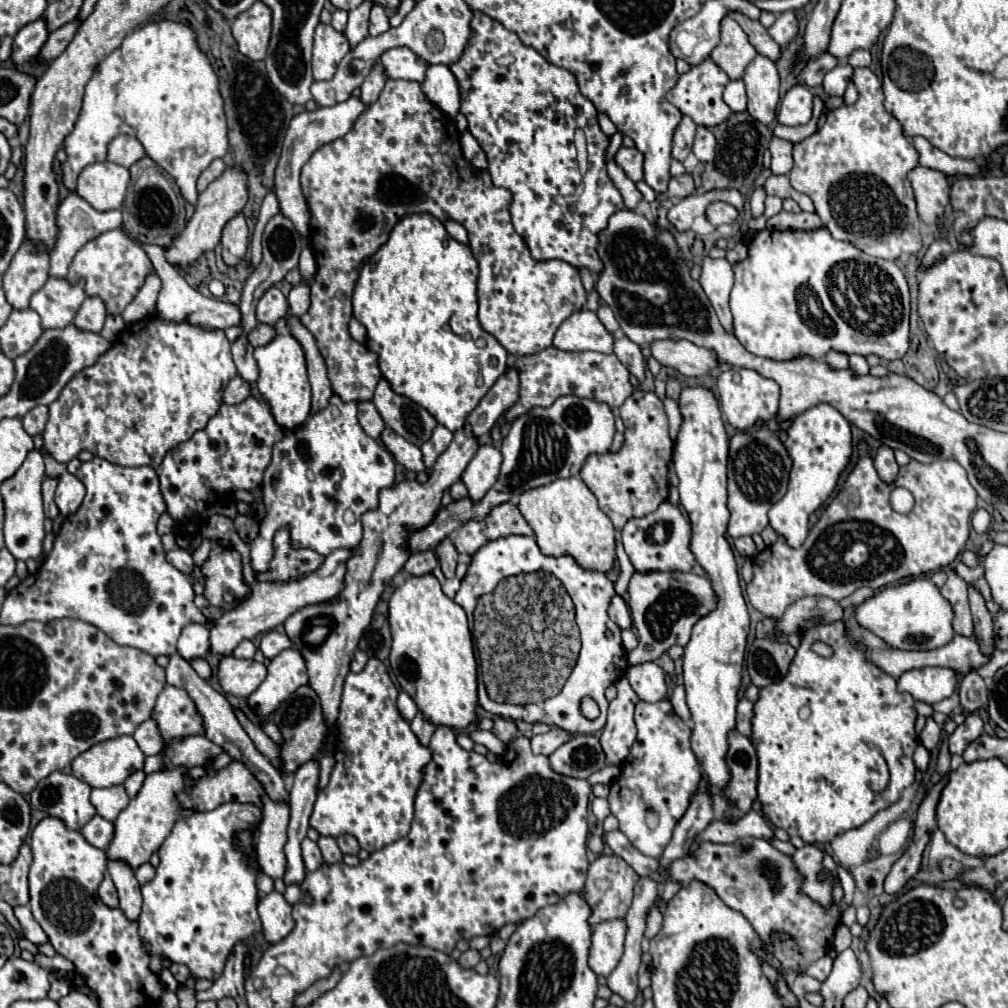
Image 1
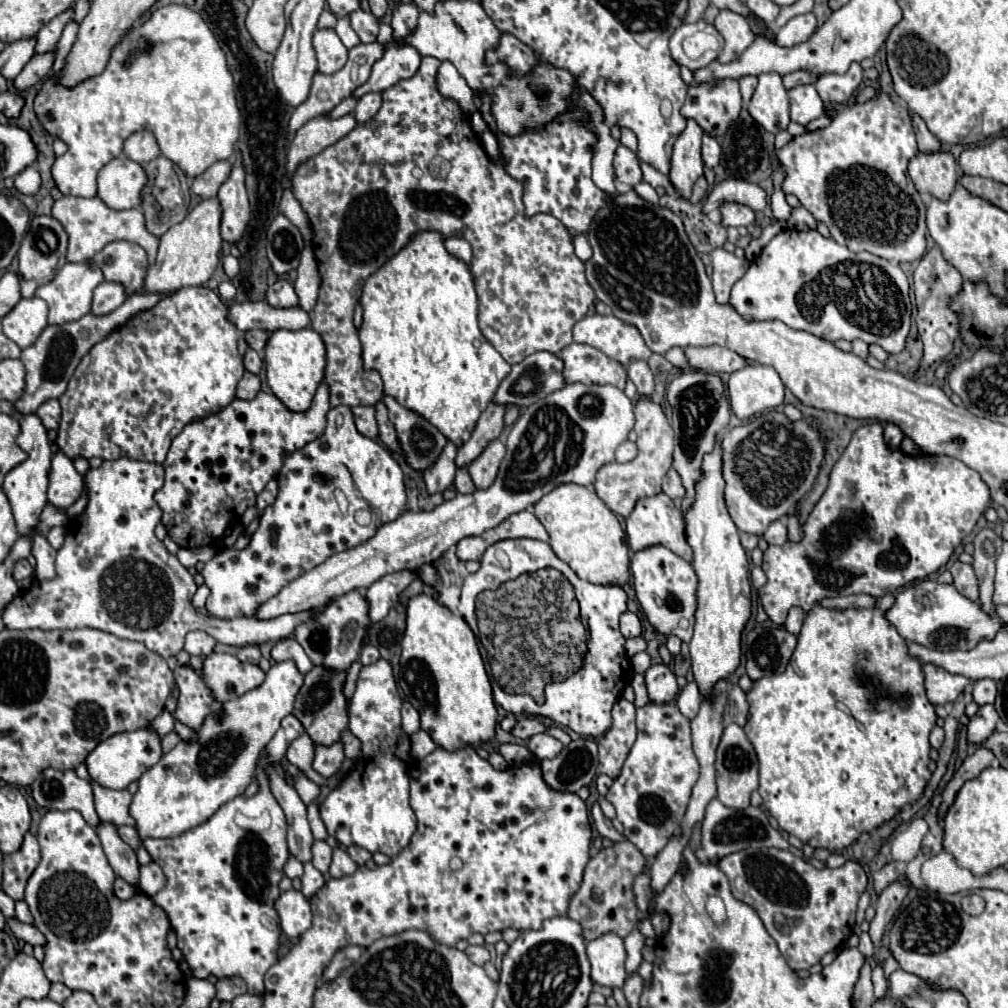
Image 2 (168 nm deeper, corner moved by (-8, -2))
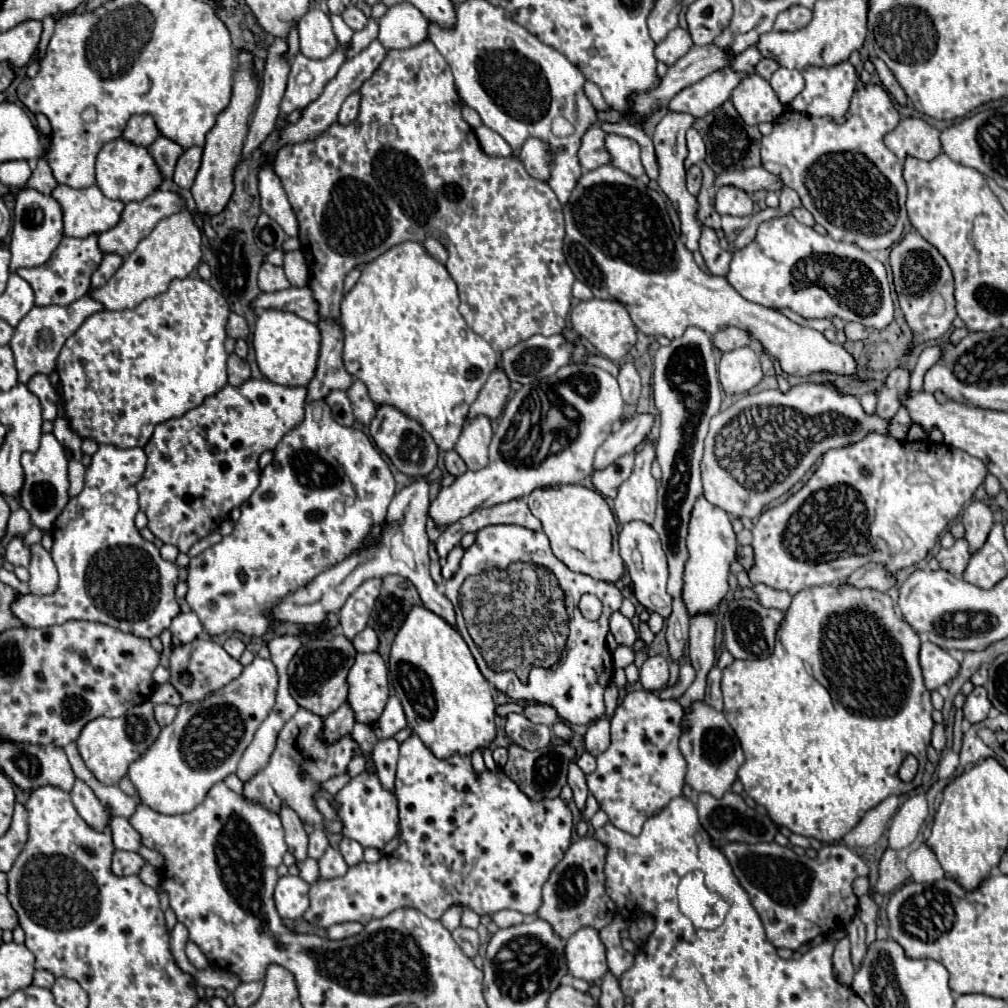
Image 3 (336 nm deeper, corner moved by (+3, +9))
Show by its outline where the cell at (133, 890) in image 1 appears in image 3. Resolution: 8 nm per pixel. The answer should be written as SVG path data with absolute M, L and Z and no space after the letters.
M81 780L75 782L75 786L71 790L71 800L73 800L73 806L77 808L79 816L91 828L95 828L97 832L103 832L107 828L111 816L109 816L105 806L99 802L99 798L93 794L93 790L85 782L81 782Z

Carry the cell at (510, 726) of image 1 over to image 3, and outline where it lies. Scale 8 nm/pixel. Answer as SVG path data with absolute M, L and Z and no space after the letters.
M527 704L523 710L523 716L527 716L535 724L545 724L545 726L553 726L555 722L561 720L557 712L545 704Z

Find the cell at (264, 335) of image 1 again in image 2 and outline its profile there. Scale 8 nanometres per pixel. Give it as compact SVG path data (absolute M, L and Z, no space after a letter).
M252 329L252 331L246 331L244 333L244 339L248 343L250 349L262 353L264 351L264 345L266 345L266 339L268 339L268 333L266 331L260 331L260 329Z

